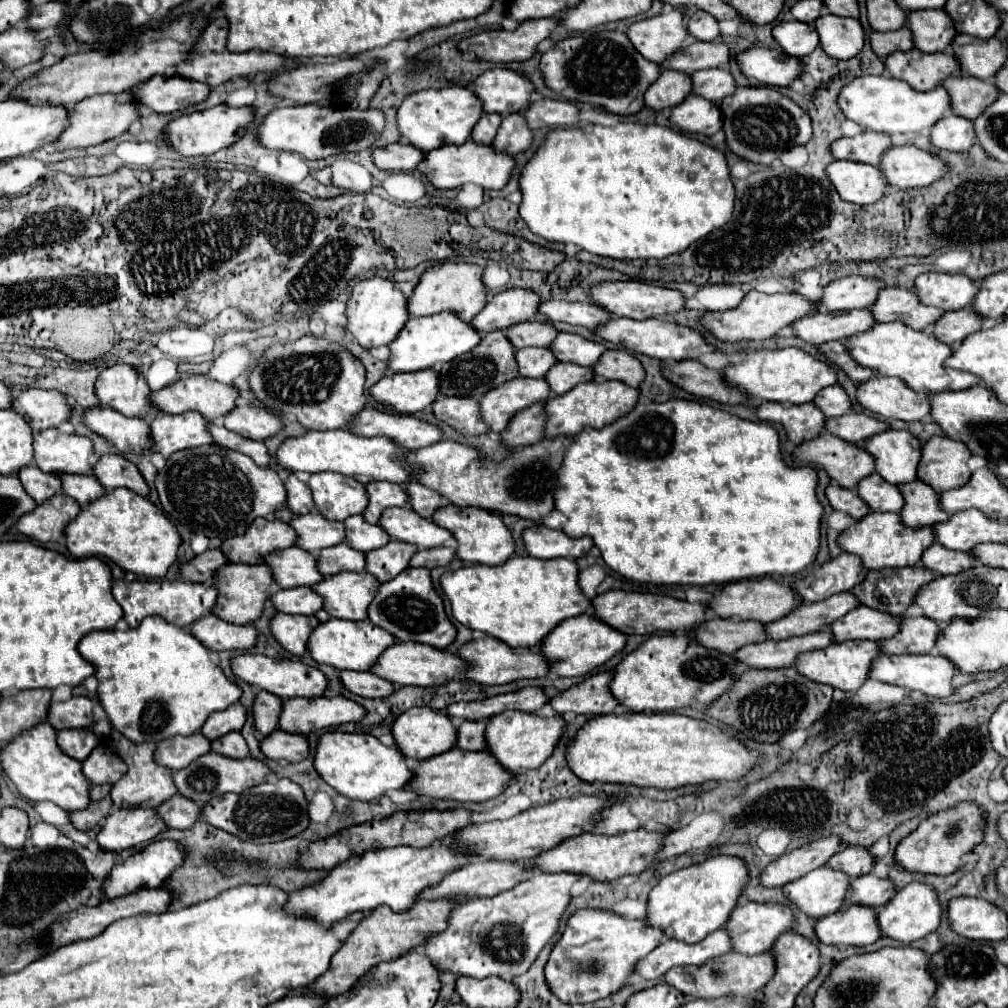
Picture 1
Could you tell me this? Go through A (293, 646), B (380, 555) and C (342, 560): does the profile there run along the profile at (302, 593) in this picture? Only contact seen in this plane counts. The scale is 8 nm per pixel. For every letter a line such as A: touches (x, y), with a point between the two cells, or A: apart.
A: touches (295, 614)
B: apart
C: apart

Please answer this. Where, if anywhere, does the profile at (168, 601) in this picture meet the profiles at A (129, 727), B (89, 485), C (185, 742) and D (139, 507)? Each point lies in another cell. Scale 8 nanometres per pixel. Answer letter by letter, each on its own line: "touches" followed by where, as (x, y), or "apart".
A: touches (163, 619)
B: apart
C: apart
D: touches (150, 578)

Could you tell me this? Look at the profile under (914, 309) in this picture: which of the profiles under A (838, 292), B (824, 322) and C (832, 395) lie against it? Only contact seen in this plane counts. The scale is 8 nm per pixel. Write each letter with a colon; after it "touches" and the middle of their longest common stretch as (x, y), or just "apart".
A: touches (877, 297)
B: touches (873, 315)
C: apart

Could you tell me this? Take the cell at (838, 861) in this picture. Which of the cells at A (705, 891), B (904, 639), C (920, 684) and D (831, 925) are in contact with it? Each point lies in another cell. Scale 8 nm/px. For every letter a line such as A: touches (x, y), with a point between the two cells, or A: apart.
A: apart
B: apart
C: apart
D: apart

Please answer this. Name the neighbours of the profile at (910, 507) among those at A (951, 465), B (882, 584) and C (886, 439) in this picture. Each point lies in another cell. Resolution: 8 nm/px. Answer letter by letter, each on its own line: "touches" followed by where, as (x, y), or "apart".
A: touches (929, 485)
B: apart
C: touches (909, 482)

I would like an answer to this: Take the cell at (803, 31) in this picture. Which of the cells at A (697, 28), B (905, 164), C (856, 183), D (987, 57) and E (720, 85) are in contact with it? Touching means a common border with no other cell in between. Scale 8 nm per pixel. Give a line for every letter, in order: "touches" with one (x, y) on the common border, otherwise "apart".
A: apart
B: apart
C: apart
D: apart
E: apart

